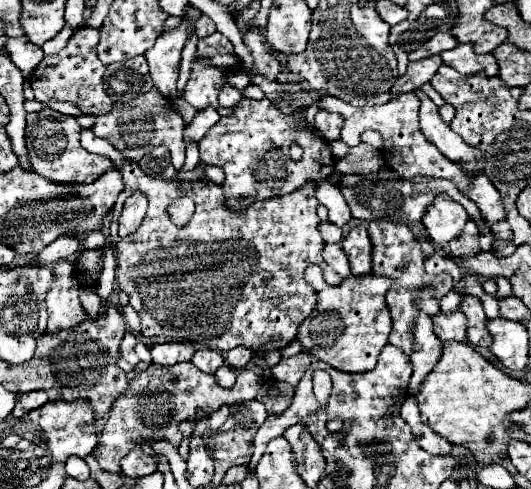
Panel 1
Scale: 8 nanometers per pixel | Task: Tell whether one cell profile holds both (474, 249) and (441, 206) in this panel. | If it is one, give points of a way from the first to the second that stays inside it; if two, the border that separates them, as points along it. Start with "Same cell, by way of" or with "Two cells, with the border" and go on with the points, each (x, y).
Two cells, with the border (444, 248), (448, 246), (449, 242), (452, 242), (452, 239), (460, 235), (464, 225), (470, 220)

